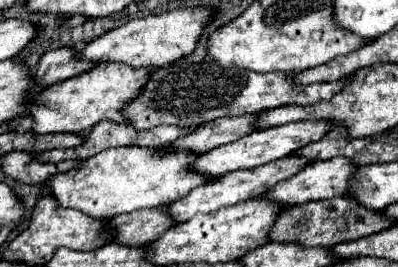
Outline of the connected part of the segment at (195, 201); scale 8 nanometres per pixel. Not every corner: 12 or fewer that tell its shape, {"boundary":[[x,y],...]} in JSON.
{"boundary":[[283,157],[215,177],[167,205],[175,223],[259,197],[305,165]]}

